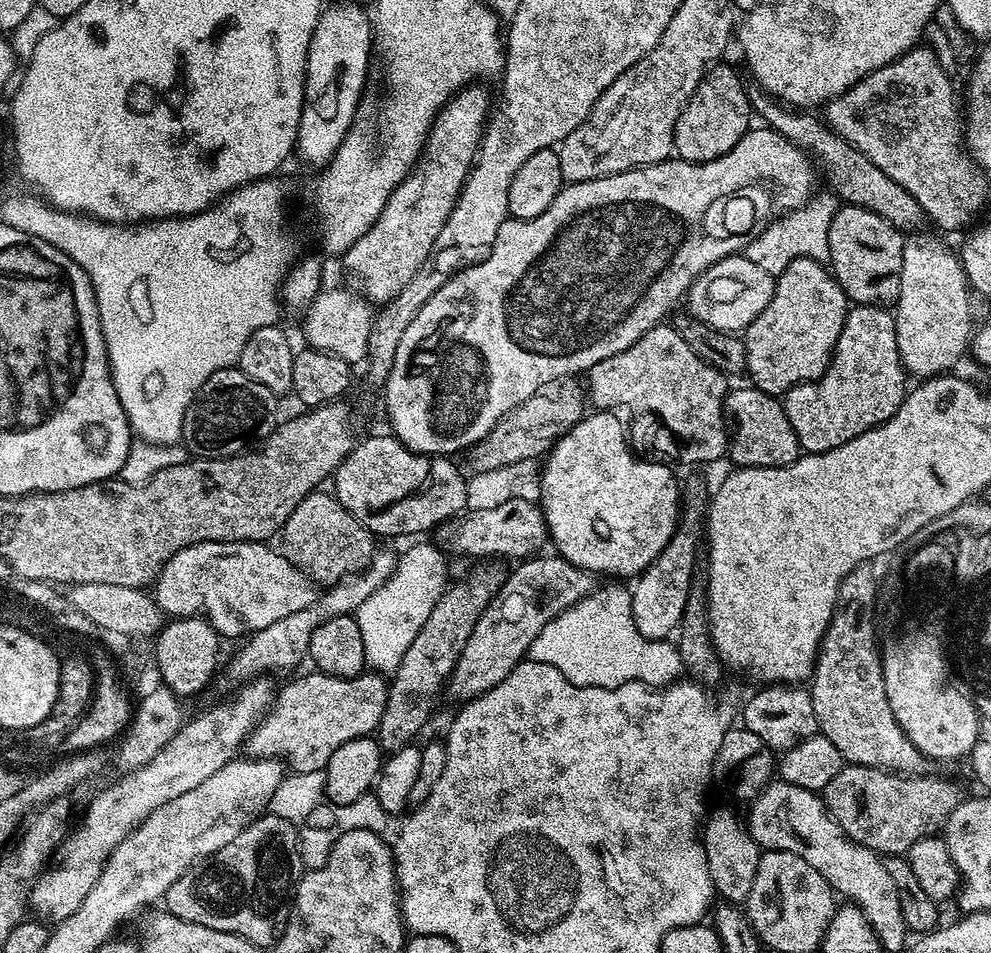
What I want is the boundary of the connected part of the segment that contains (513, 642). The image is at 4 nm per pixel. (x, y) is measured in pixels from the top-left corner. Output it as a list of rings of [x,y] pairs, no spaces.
[[[559,554],[552,556],[537,555],[535,558],[525,558],[515,565],[516,568],[507,573],[504,577],[504,584],[500,588],[500,593],[488,603],[486,610],[478,618],[458,662],[454,666],[450,677],[450,689],[460,702],[467,702],[481,696],[486,690],[498,686],[510,670],[514,670],[520,661],[528,654],[528,647],[538,638],[542,632],[542,626],[546,626],[558,614],[565,612],[570,606],[574,606],[582,598],[586,598],[590,593],[596,591],[598,587],[597,577],[588,572],[585,568],[575,568],[573,564],[564,559]]]

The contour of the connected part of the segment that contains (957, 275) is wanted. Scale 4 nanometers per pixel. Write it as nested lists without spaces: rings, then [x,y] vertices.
[[[916,236],[904,245],[904,257],[900,274],[900,292],[894,301],[896,333],[900,360],[904,363],[905,373],[912,372],[916,378],[931,378],[947,373],[969,351],[970,341],[974,335],[972,324],[972,299],[968,275],[960,263],[960,257],[951,252],[944,244],[931,240],[928,236]]]

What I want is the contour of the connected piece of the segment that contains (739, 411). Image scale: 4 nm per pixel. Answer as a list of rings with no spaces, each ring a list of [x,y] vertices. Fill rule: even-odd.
[[[733,387],[726,397],[726,412],[730,417],[730,443],[727,455],[730,460],[732,456],[733,465],[742,468],[781,468],[787,464],[793,464],[800,459],[802,449],[798,442],[798,434],[794,434],[794,426],[790,426],[790,418],[786,418],[783,403],[760,388],[747,387]]]

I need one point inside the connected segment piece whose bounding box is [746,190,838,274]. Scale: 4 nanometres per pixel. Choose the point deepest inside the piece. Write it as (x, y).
(804, 232)

